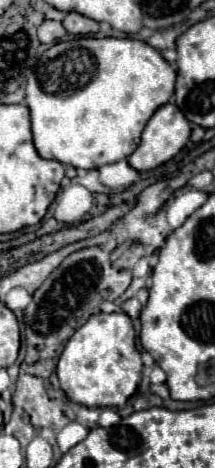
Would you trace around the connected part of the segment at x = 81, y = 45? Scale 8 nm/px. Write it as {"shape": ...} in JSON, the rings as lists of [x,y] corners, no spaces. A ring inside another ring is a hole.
{"shape":[[[80,36],[58,42],[36,62],[26,84],[26,104],[32,116],[34,146],[42,158],[52,158],[74,168],[102,168],[104,164],[128,158],[140,142],[150,116],[174,94],[176,70],[162,54],[142,40]]]}

